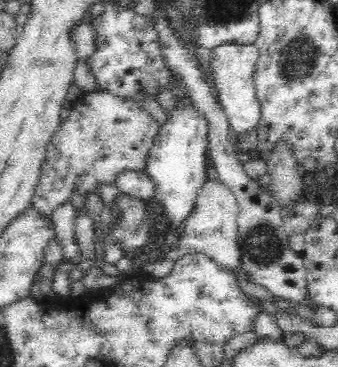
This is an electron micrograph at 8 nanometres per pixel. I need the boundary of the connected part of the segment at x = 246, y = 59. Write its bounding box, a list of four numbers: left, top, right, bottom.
[209,43,262,138]

